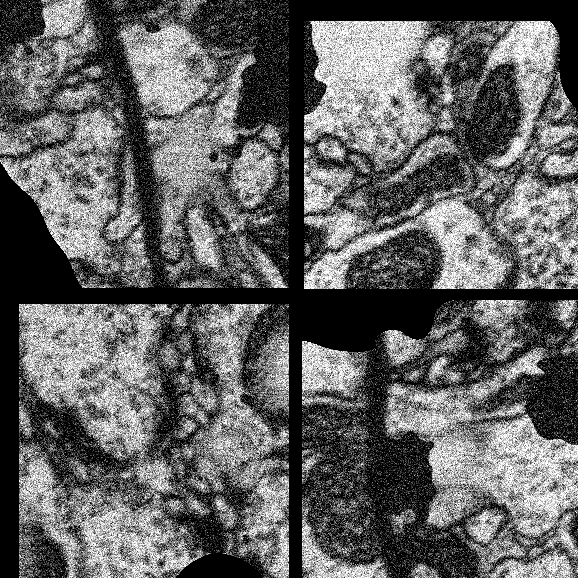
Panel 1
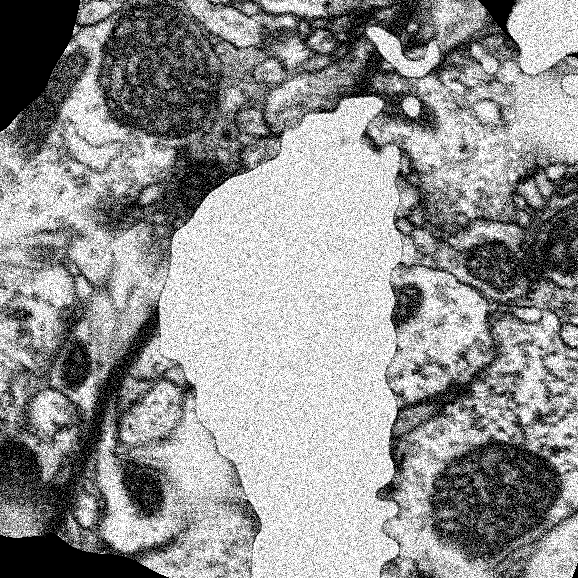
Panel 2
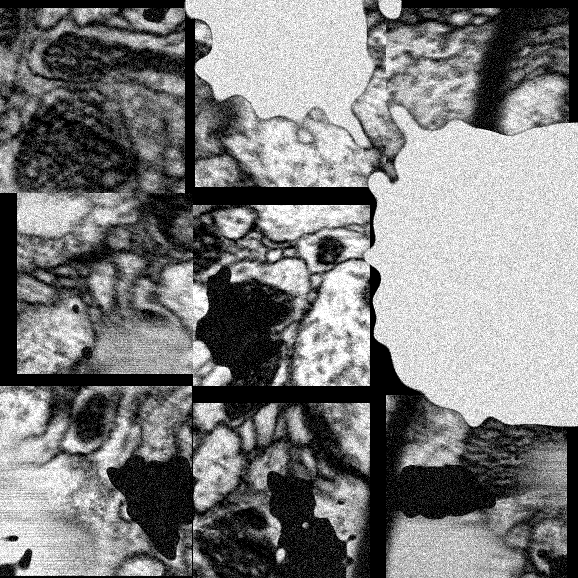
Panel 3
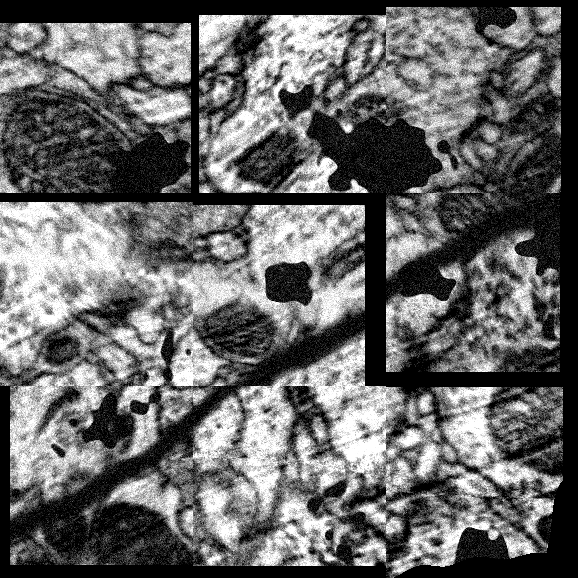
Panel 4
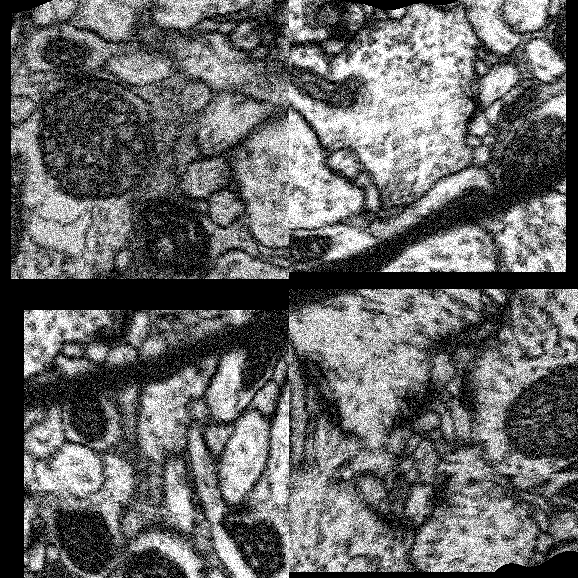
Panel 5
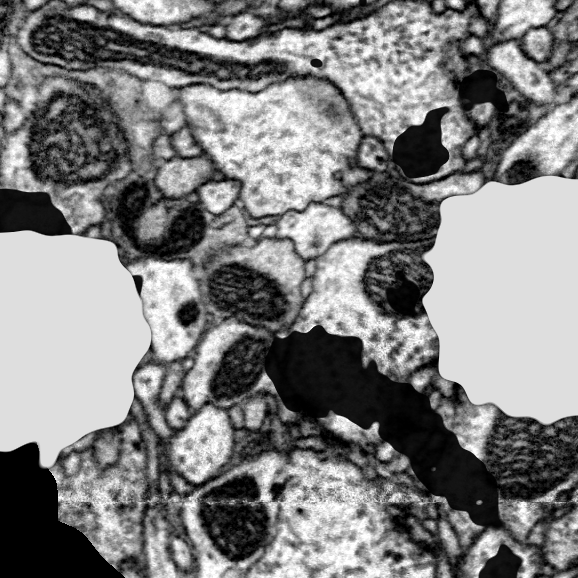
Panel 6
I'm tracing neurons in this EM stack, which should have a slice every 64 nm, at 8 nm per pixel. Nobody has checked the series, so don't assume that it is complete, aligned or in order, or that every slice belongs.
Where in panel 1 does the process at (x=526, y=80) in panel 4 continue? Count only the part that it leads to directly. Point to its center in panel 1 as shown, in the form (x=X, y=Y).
(x=435, y=50)

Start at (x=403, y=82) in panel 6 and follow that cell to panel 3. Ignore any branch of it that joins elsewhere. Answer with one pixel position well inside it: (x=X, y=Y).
(x=415, y=95)

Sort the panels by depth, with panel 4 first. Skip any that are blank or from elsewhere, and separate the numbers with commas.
4, 2, 5, 1, 3, 6

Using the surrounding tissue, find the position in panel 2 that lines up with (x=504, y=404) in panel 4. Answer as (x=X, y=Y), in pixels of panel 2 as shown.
(x=463, y=469)

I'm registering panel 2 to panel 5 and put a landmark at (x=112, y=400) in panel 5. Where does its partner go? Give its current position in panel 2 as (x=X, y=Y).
(x=100, y=359)

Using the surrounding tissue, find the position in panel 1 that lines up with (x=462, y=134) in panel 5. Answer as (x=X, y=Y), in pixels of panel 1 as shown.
(x=424, y=99)

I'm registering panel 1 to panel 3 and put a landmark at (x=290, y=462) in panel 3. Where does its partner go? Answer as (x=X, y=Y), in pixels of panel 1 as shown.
(x=48, y=457)

